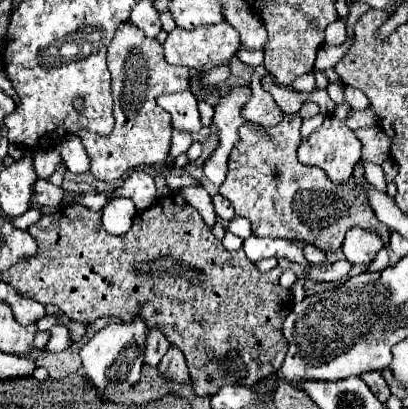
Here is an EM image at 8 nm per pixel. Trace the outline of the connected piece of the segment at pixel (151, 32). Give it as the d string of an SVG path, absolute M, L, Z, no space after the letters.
M140 1L130 17L126 19L128 23L136 25L140 31L144 31L146 37L156 37L160 33L160 19L158 19L158 11L154 9L154 3L152 1Z

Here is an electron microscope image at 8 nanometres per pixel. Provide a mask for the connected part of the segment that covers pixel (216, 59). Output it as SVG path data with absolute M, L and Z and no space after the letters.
M222 21L216 25L200 25L190 31L176 27L174 31L168 33L162 47L164 47L164 57L168 63L184 65L184 67L200 71L200 69L212 69L216 65L228 63L234 57L236 49L240 47L240 37L236 29L232 29L226 21Z

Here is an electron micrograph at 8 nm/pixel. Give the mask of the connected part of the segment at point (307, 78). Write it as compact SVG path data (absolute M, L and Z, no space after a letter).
M314 70L306 73L306 75L302 75L302 77L298 77L292 83L292 89L296 89L296 91L316 91Z

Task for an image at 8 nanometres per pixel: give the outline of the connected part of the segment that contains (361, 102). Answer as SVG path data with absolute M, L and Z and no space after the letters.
M346 87L344 89L344 99L346 99L346 103L350 103L350 107L354 109L354 111L362 111L362 109L366 109L366 105L368 105L368 99L366 99L366 95L364 93L360 93L358 89L352 89L352 87Z

